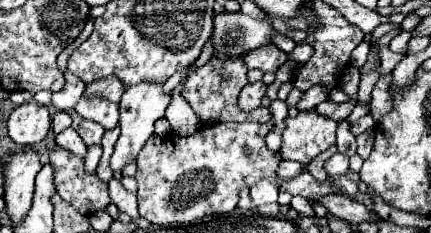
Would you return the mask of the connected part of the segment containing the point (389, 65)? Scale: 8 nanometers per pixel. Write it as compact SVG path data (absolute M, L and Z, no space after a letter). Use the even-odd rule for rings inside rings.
M391 31L382 36L378 41L381 53L380 78L391 74L396 65L404 57L403 54L394 53L389 49L388 34L391 34Z

